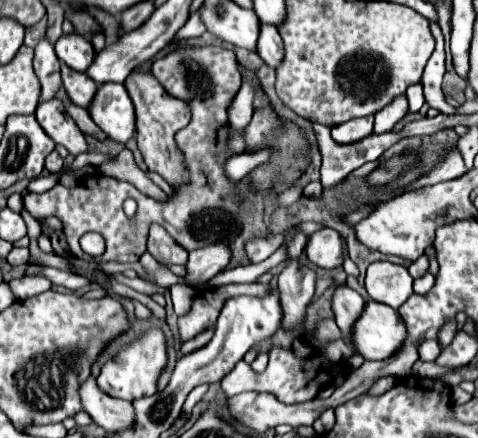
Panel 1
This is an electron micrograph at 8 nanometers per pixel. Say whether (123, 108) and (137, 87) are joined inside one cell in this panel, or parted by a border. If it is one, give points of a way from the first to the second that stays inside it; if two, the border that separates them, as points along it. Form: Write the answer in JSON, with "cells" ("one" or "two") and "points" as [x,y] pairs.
{"cells":"two","points":[[124,83],[136,111],[137,132],[134,142]]}

